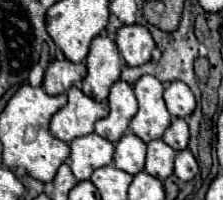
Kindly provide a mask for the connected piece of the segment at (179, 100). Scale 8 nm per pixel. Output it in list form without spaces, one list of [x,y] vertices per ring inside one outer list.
[[[182,81],[170,83],[164,91],[164,99],[172,117],[188,117],[196,109],[194,93],[188,89],[188,85],[182,85]]]

